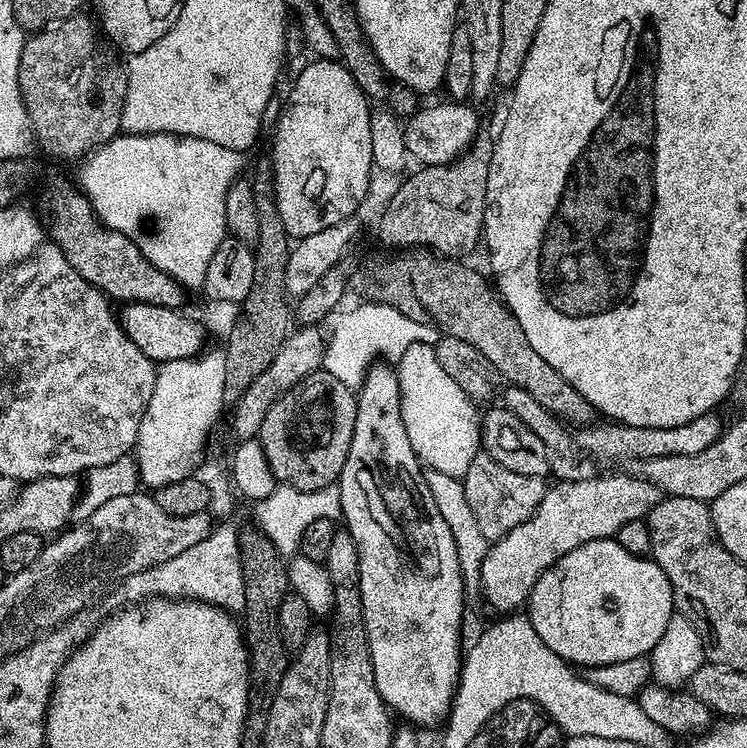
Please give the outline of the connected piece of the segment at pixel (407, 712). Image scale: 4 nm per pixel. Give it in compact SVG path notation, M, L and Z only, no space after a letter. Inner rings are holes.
M373 363L364 376L364 382L358 389L356 398L356 421L354 422L354 438L350 442L350 454L346 454L346 462L340 471L338 487L340 489L340 514L343 527L354 538L354 546L358 550L358 570L360 571L360 597L362 598L362 614L364 629L370 650L370 662L374 666L374 682L378 694L395 715L400 715L401 721L412 726L420 724L443 725L448 719L448 711L452 708L452 699L456 693L456 683L460 680L460 665L462 663L462 644L460 648L460 627L464 624L464 602L466 595L462 570L459 568L458 551L455 550L454 535L446 526L445 519L438 512L431 497L430 490L424 481L422 465L417 460L410 446L410 438L406 438L406 426L402 422L402 406L400 405L400 387L396 377L395 367Z

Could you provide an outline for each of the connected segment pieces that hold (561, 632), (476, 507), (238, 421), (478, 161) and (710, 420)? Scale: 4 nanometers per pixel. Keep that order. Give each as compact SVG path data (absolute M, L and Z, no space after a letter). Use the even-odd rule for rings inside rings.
M609 538L586 542L570 550L570 554L557 564L551 564L538 582L534 582L534 590L528 596L526 615L534 630L538 630L538 638L542 638L558 658L587 670L639 656L647 657L654 646L658 646L658 638L662 638L666 622L670 622L674 615L674 605L670 582L662 566L648 556L630 554L630 550L618 546L616 539Z
M477 454L474 462L470 462L470 470L466 470L462 481L478 530L489 542L502 539L507 532L514 530L514 526L522 526L522 522L534 514L546 491L545 481L541 477L514 474L514 470L498 466L494 458L483 454Z
M301 327L296 332L293 331L284 345L274 354L266 370L246 386L246 390L240 395L240 399L235 401L232 412L232 432L240 440L253 439L259 433L262 426L262 418L266 410L279 398L286 390L295 386L302 378L306 378L311 372L317 371L321 367L324 359L324 345L326 343L323 335L319 336L315 327Z
M477 135L472 145L456 160L438 166L423 166L417 173L401 179L400 185L386 214L382 217L382 226L378 239L389 244L392 250L423 248L449 258L463 257L463 252L472 252L482 240L484 231L484 207L486 206L486 182L490 174L490 162L494 154L494 140L491 135Z
M710 411L690 422L682 422L682 426L630 426L619 422L596 422L591 426L581 427L575 433L574 439L589 457L599 458L601 461L639 462L650 458L666 458L674 454L698 454L720 437L722 423L720 424L716 415L715 411Z

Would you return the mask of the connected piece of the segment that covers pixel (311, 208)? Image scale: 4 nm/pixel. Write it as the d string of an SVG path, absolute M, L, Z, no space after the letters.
M316 58L312 62L313 64L306 65L297 74L296 81L293 82L292 89L288 92L288 101L285 102L284 109L281 110L280 117L276 120L276 133L272 136L272 153L270 153L272 161L272 184L276 188L276 209L286 226L289 237L292 238L318 234L318 230L326 230L338 222L353 219L357 215L363 195L366 194L367 186L374 169L370 138L370 116L372 109L368 97L364 95L364 91L358 86L358 82L354 82L354 78L350 78L350 70L346 70L339 59Z

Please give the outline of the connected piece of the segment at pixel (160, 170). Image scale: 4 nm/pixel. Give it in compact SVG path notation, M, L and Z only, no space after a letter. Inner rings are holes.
M159 132L158 134L134 134L133 136L121 134L115 140L106 141L102 147L96 149L91 156L87 157L79 165L79 168L81 168L78 187L83 192L84 197L92 203L92 211L100 223L107 226L110 230L130 238L130 242L134 242L138 246L138 250L142 250L144 257L154 267L171 274L178 283L184 285L185 289L199 289L206 278L206 266L210 262L210 257L214 255L214 250L218 250L218 246L226 238L228 230L226 226L226 194L230 190L232 183L243 173L240 171L244 168L244 159L246 159L245 153L238 150L230 150L230 146L218 146L218 142L206 142L206 138L175 136L165 132Z

